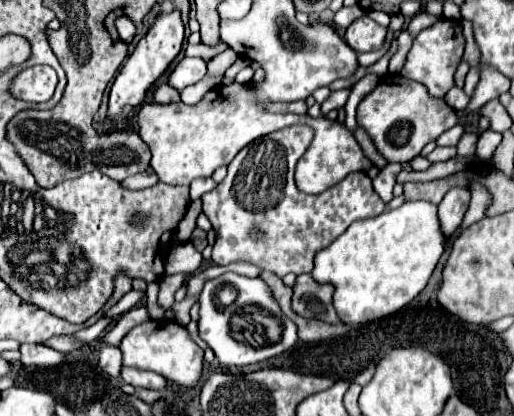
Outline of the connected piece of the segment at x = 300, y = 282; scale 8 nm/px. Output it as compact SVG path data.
M311 274L297 276L293 286L293 310L303 318L317 318L327 324L339 324L333 308L333 284L319 284Z

